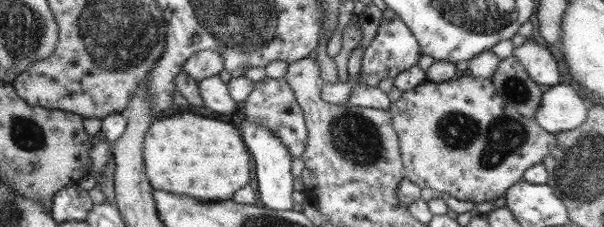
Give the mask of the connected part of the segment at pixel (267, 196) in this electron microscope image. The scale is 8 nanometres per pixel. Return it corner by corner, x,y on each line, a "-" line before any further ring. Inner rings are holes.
244,118
240,124
243,133
243,143
247,144
252,159
256,162
256,181
254,189
260,203
271,211
290,211
292,209
292,175
290,175
291,153
283,143
269,129
263,125
257,125

